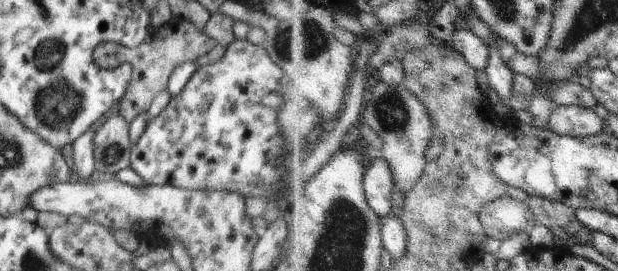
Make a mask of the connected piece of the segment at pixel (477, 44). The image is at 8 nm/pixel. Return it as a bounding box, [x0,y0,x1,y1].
[452,25,491,70]

